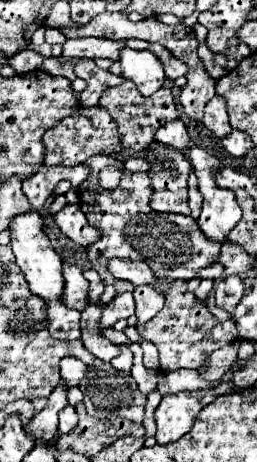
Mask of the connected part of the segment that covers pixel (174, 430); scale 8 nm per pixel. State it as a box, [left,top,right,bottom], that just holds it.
[155,390,215,444]

